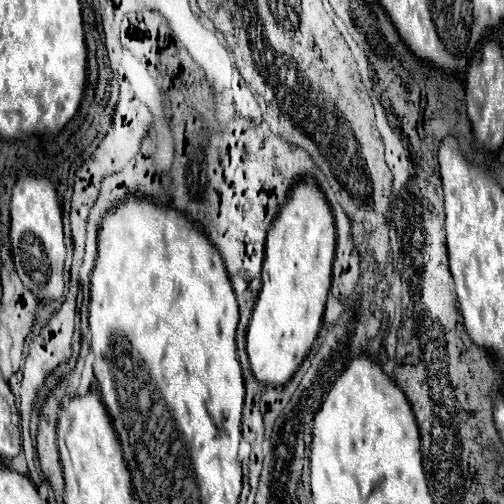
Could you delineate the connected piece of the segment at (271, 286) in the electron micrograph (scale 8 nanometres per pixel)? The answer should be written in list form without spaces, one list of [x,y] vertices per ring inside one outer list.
[[[308,181],[298,183],[268,231],[262,289],[246,333],[250,369],[260,383],[272,387],[288,383],[308,355],[320,331],[330,291],[334,247],[332,211],[322,191]]]

